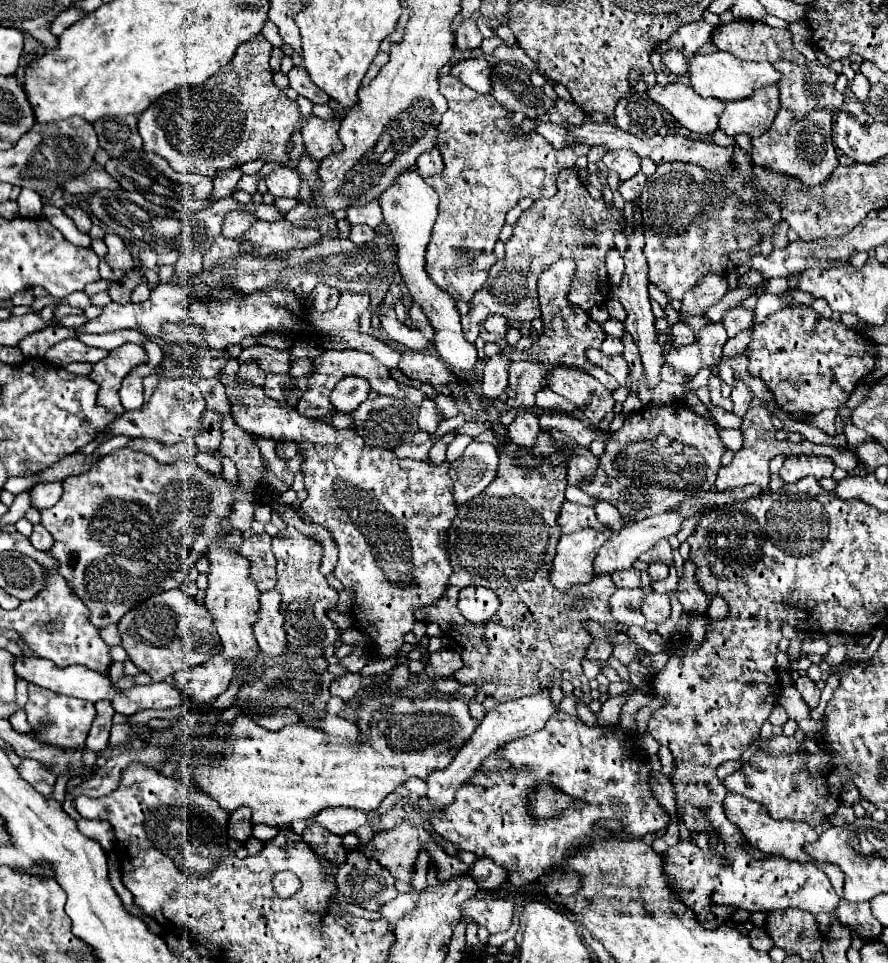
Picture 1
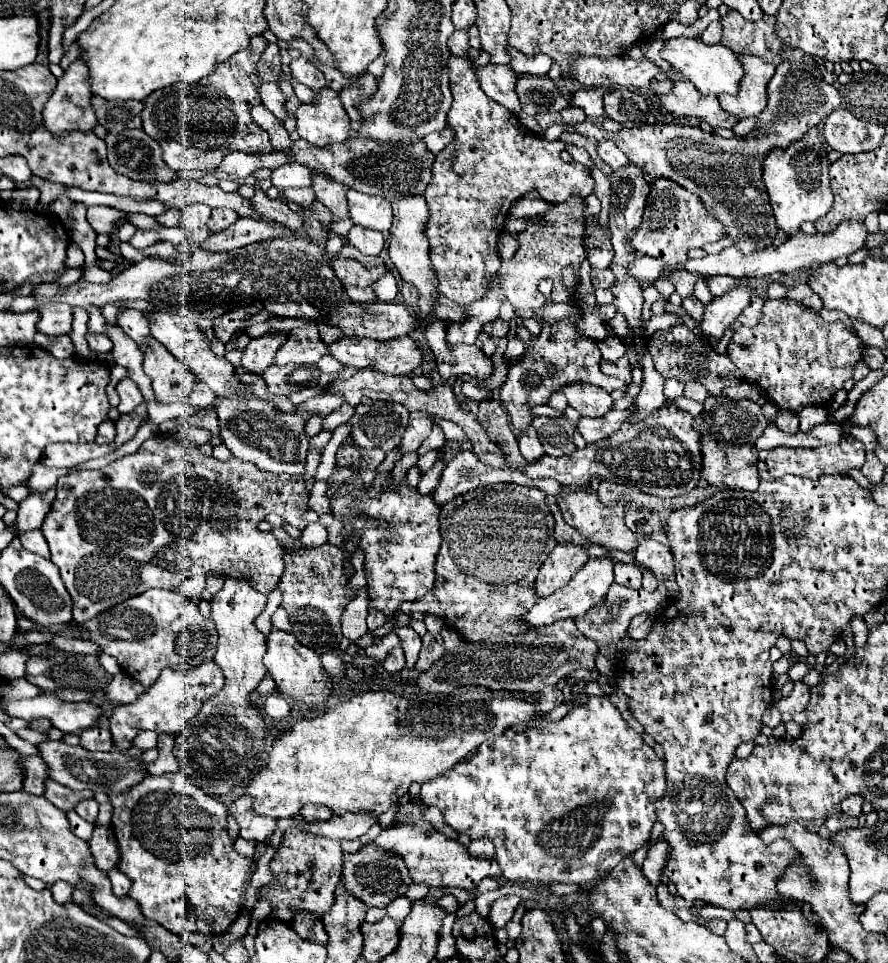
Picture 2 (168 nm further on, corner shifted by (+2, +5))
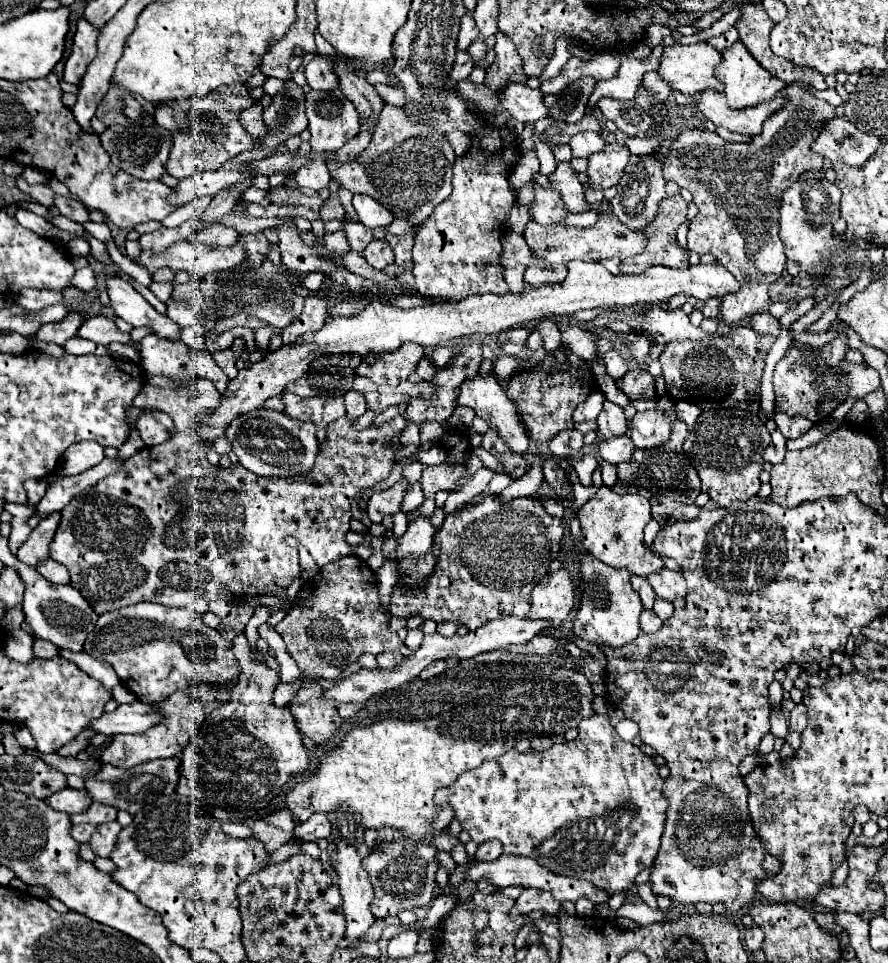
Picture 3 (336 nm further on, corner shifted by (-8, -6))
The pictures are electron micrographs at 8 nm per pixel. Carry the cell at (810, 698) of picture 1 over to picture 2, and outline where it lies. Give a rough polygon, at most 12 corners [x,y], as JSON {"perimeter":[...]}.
{"perimeter":[[802,681],[794,683],[788,697],[776,707],[782,713],[800,713],[808,705],[810,689]]}

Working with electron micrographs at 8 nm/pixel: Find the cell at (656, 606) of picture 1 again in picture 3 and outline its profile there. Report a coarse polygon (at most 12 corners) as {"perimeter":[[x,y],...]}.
{"perimeter":[[582,556],[574,634],[622,648],[640,634],[628,570]]}

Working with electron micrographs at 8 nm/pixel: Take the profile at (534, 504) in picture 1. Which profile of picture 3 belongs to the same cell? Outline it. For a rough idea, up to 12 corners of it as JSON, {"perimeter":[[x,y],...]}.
{"perimeter":[[538,498],[448,514],[432,580],[390,612],[528,616],[564,526]]}

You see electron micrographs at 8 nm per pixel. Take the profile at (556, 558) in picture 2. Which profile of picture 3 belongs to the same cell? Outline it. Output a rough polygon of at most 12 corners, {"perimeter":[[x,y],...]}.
{"perimeter":[[560,568],[532,590],[528,618],[558,628],[574,608],[576,590]]}

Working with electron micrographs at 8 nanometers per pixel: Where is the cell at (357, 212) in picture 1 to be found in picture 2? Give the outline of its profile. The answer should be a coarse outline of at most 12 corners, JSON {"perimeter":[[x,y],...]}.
{"perimeter":[[348,189],[350,219],[388,231],[390,201]]}

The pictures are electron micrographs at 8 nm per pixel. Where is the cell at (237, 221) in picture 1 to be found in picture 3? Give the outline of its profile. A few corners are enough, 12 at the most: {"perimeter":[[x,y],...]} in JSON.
{"perimeter":[[232,226],[196,230],[190,240],[228,246],[238,240]]}

